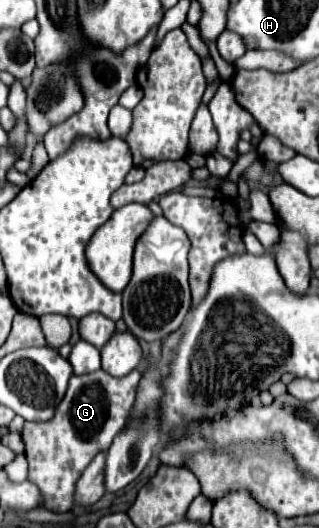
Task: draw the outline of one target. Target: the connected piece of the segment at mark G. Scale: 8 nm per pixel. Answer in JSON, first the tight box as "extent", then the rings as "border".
{"extent":[23,370,139,512],"border":[[[95,370],[83,376],[71,376],[67,392],[55,410],[51,422],[25,422],[23,424],[23,442],[25,456],[29,462],[29,480],[43,490],[43,508],[51,512],[69,512],[75,504],[75,480],[101,450],[107,450],[113,438],[125,426],[125,420],[131,414],[135,388],[139,384],[139,370],[129,372],[127,376],[115,378],[103,370]]]}

